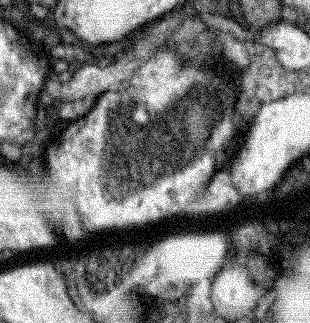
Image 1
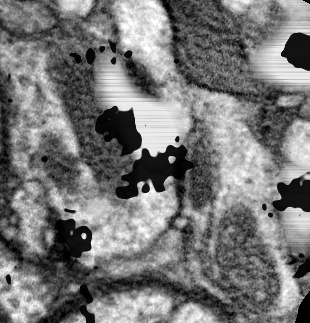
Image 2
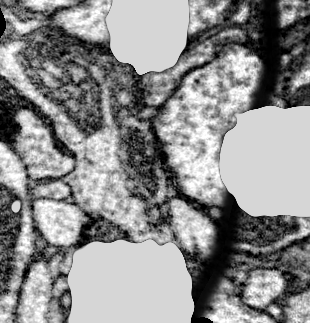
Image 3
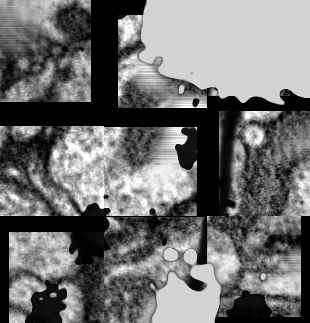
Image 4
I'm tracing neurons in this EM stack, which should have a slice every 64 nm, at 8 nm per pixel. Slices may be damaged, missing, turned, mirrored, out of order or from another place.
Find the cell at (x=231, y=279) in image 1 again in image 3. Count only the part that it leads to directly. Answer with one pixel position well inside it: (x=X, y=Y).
(x=60, y=224)

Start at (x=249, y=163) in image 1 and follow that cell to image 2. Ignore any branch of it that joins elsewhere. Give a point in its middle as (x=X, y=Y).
(x=145, y=32)

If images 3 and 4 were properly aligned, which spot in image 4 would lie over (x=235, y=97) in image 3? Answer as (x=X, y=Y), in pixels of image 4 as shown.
(x=94, y=167)

